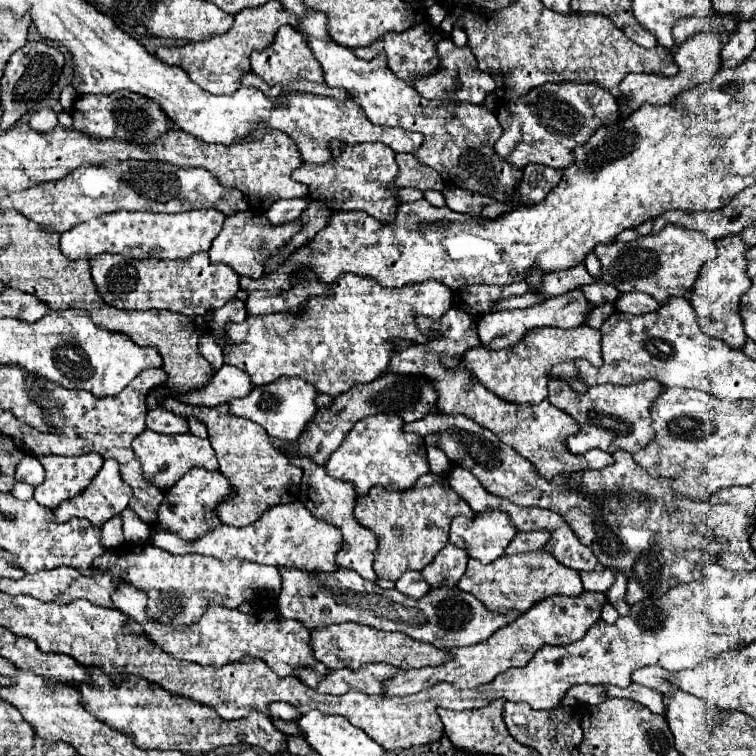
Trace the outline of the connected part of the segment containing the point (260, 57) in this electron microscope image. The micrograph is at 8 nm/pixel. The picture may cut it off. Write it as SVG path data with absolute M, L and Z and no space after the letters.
M281 26L279 32L275 34L273 42L265 50L255 50L251 54L251 72L259 78L263 78L269 86L277 84L293 84L299 80L309 80L309 82L323 82L323 70L321 64L313 58L305 38L291 26Z

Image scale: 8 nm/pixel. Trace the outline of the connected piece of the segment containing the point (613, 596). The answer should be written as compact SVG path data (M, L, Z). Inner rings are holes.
M613 570L613 572L615 572L615 582L613 582L613 586L605 592L605 596L607 596L609 604L613 604L613 606L617 608L617 612L619 612L621 616L625 616L625 614L629 612L629 604L625 602L627 580L625 580L623 572L619 572L619 570Z

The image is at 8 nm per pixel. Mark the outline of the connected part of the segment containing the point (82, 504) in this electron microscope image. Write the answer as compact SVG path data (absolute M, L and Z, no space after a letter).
M109 458L109 460L105 460L105 464L99 470L99 474L91 480L91 484L79 496L75 496L73 500L67 500L65 504L59 504L59 508L55 510L55 520L67 522L69 518L77 516L77 518L91 520L91 524L103 526L111 516L121 514L127 508L129 500L131 500L131 486L121 478L119 462L113 460L113 458Z

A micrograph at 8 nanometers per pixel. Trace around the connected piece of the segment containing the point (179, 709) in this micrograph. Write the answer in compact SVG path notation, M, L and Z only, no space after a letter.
M83 666L91 678L87 684L77 684L81 694L81 704L105 722L109 728L125 732L139 748L159 748L159 750L179 750L179 752L209 752L217 746L229 744L249 744L263 748L271 754L287 750L285 734L275 730L271 718L261 712L249 712L249 716L239 720L221 720L213 708L207 704L189 700L185 696L171 694L169 690L153 684L135 674L123 674L121 682L115 684L109 674L97 666Z

